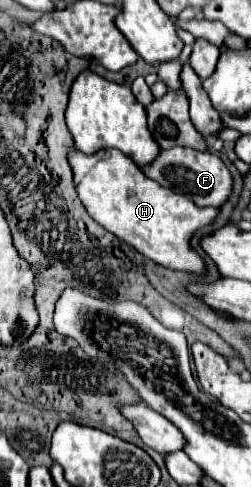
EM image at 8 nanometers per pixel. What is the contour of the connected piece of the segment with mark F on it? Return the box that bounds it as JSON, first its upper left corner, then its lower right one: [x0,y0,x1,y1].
[142,147,234,207]

